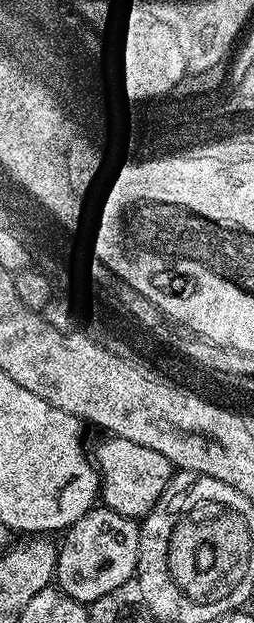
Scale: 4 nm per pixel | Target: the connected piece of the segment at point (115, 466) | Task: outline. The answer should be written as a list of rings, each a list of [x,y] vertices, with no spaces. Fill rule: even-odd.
[[[112,435],[104,439],[106,441],[101,449],[101,465],[99,461],[99,497],[104,508],[114,509],[124,517],[145,518],[152,513],[157,500],[170,488],[175,466],[166,457],[159,455],[159,451],[151,451],[151,447],[139,447],[139,443],[131,443],[127,439]]]

